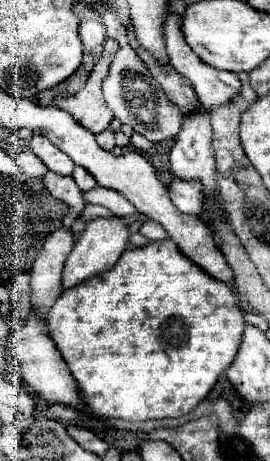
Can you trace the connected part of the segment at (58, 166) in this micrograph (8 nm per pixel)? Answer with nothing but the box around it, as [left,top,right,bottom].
[30,135,74,175]

